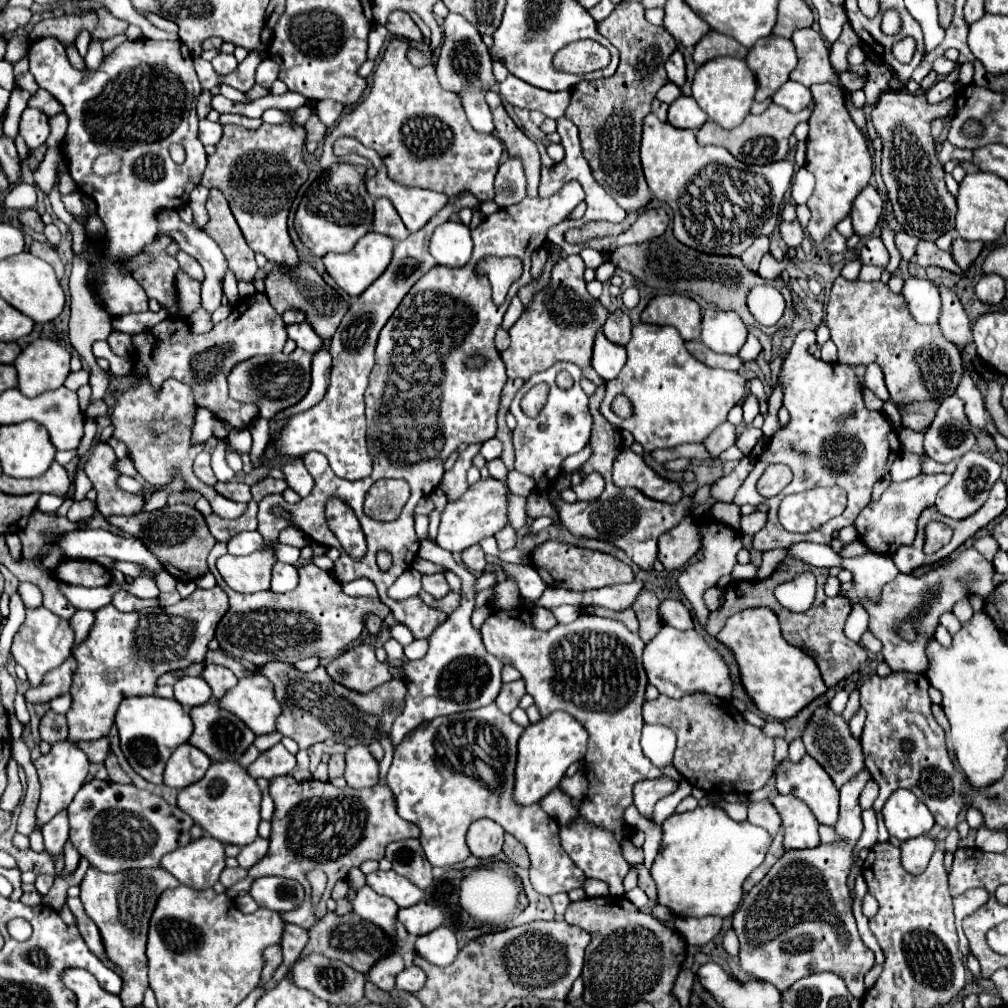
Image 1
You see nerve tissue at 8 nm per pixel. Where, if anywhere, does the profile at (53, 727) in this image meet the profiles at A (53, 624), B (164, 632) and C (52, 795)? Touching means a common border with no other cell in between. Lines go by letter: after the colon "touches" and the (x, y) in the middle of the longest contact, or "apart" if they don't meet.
A: apart
B: touches (67, 725)
C: touches (59, 740)

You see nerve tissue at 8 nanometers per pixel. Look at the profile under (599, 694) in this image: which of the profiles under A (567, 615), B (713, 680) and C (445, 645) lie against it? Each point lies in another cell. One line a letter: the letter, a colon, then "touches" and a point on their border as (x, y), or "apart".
A: touches (570, 621)
B: touches (643, 664)
C: touches (488, 651)

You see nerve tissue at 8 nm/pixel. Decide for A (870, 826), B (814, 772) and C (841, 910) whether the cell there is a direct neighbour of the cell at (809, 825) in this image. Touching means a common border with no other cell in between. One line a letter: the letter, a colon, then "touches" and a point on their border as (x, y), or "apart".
A: apart
B: touches (803, 803)
C: touches (804, 848)

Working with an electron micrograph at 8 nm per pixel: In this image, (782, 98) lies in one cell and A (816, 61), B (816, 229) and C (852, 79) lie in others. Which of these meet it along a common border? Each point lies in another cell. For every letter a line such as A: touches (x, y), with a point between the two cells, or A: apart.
A: touches (799, 82)
B: touches (811, 95)
C: apart

